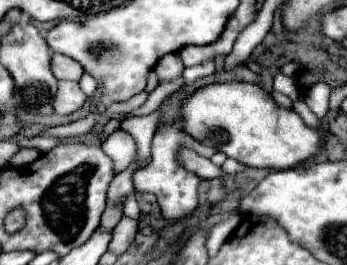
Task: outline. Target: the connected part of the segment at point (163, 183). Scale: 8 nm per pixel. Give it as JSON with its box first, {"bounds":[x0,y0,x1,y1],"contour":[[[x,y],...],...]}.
{"bounds":[133,124,215,220],"contour":[[[171,124],[171,126],[163,126],[157,130],[155,138],[153,138],[153,146],[151,146],[151,162],[137,170],[135,176],[133,176],[133,182],[135,182],[135,190],[139,192],[157,192],[157,202],[159,202],[159,208],[161,208],[161,214],[163,218],[167,220],[183,220],[183,218],[189,218],[193,214],[193,210],[197,208],[197,202],[199,202],[199,184],[205,182],[205,178],[199,178],[195,172],[187,170],[181,162],[179,162],[179,150],[183,148],[191,148],[195,150],[197,154],[205,156],[205,158],[211,158],[215,154],[213,148],[209,146],[203,146],[199,142],[195,142],[193,138],[189,138],[183,130],[181,130],[181,124]]]}

